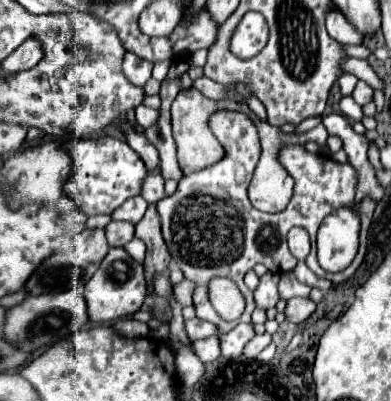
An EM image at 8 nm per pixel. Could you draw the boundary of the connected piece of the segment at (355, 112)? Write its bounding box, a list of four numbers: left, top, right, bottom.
[340,96,362,122]

